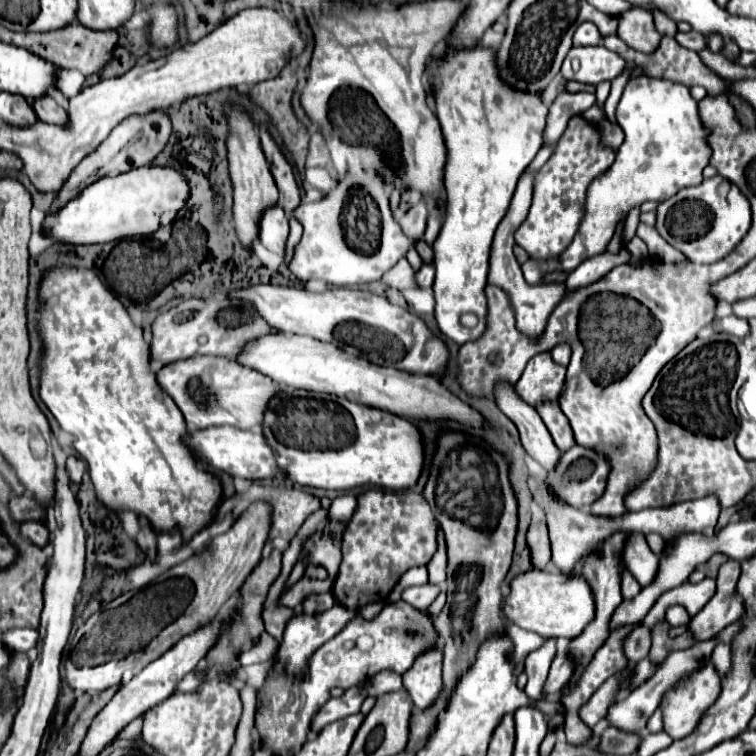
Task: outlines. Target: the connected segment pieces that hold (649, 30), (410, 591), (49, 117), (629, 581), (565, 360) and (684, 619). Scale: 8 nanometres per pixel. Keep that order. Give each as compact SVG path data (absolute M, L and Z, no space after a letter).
M641 8L627 10L619 16L617 34L627 42L627 46L633 46L633 50L639 50L639 52L655 50L661 38L653 24L653 16Z
M423 584L423 586L409 586L401 592L401 598L405 602L409 602L411 606L419 608L419 610L425 610L431 606L431 602L437 598L439 594L439 586L433 586L433 584Z
M49 94L35 98L31 102L31 108L35 110L35 114L41 122L49 122L49 124L67 122L67 112L63 108L59 108L59 104Z
M623 570L621 590L623 590L623 598L631 598L631 594L639 594L639 584L635 582L635 578L631 578L631 574L627 574L627 570Z
M555 346L555 348L551 350L551 356L553 356L553 360L555 360L557 364L567 366L567 364L569 364L569 356L571 356L571 348L569 348L569 346Z
M673 604L667 608L665 612L665 618L671 626L681 626L681 624L687 624L689 622L689 614L687 610L681 606L681 604Z

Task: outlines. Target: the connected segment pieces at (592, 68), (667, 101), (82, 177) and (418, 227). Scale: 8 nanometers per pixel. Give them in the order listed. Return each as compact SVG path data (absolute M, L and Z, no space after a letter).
M575 46L563 60L561 76L565 80L577 80L583 84L597 86L605 80L613 82L619 74L623 74L627 66L629 64L625 58L607 50L605 46L591 46L591 48Z
M651 76L629 80L617 106L617 122L625 132L625 142L613 166L589 186L585 218L579 232L561 256L527 260L523 264L523 276L529 284L541 284L545 276L553 272L569 274L583 260L603 252L619 218L623 218L629 208L645 200L667 200L681 188L695 186L703 180L701 172L709 164L709 146L703 138L703 126L699 126L697 102L687 86Z
M165 112L145 114L143 118L129 118L127 122L117 126L107 136L107 140L99 146L99 150L95 150L87 158L83 158L83 162L75 168L75 174L71 174L71 178L61 188L59 202L55 206L51 206L51 210L57 210L59 206L63 206L63 202L67 202L67 198L75 198L75 194L79 194L79 190L83 190L83 186L89 186L93 180L99 180L103 176L117 176L121 172L133 170L133 168L149 166L151 160L163 150L169 136L171 136L171 122Z
M421 198L415 206L411 206L403 218L401 218L401 226L403 232L415 242L417 238L421 238L421 234L425 232L425 222L427 222L427 214L429 214L429 206L425 202L425 198Z

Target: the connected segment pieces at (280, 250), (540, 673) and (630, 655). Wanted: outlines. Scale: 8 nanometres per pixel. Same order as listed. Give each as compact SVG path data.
M279 206L263 210L259 218L259 238L263 246L281 258L287 256L287 236L289 236L289 218Z
M547 640L539 650L533 650L525 660L525 672L529 676L529 682L525 686L525 694L531 700L545 700L545 680L549 674L551 660L555 656L555 640Z
M637 626L629 636L625 636L625 642L623 642L623 646L625 646L625 658L629 660L629 662L637 662L643 654L647 654L649 652L649 648L651 648L651 634L649 634L649 628L647 626Z

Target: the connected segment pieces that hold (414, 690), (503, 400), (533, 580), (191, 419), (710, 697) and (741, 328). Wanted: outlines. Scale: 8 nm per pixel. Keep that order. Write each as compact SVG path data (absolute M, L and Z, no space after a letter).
M435 650L435 654L423 654L423 658L419 658L419 662L403 674L403 686L407 688L415 708L427 710L437 702L443 690L441 670L443 652Z
M503 386L503 390L499 390L499 398L495 398L495 404L517 426L521 444L527 450L527 454L535 458L551 474L559 464L561 452L555 446L537 410L531 410L531 406L523 406L523 402L515 398L513 386Z
M529 570L511 582L511 592L503 612L513 624L525 630L537 632L545 638L563 636L573 640L585 630L589 622L595 620L595 596L581 574Z
M195 356L167 364L157 372L157 382L175 400L185 416L189 430L229 424L241 430L259 432L259 422L263 422L263 410L267 408L271 394L277 392L271 378L255 374L255 370L247 370L235 360L217 356Z
M713 664L697 670L675 690L675 694L667 694L667 710L663 710L665 732L673 740L681 740L689 736L703 714L715 704L721 692L721 678L715 672Z
M733 314L727 316L727 318L719 318L715 320L715 326L713 326L715 332L727 332L727 334L733 334L737 338L745 338L749 334L749 324L747 320L741 320L741 318L735 318Z

